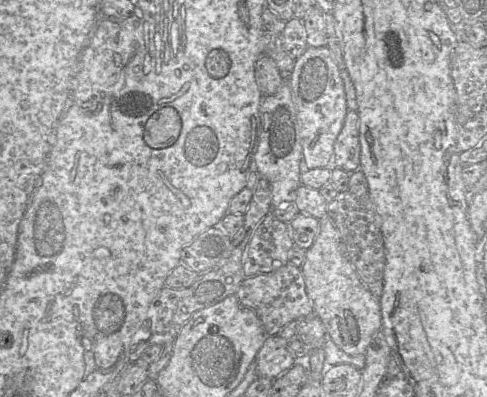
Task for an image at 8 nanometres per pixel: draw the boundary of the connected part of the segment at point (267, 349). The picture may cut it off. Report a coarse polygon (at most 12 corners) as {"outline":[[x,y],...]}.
{"outline":[[266,337],[255,363],[275,380],[296,364],[283,338]]}

